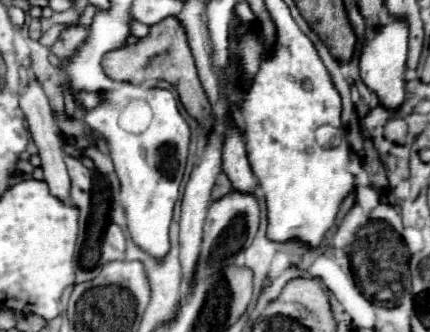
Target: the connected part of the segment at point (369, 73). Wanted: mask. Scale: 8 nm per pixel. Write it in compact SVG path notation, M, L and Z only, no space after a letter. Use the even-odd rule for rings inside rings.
M392 16L388 24L378 26L374 30L374 36L364 42L362 54L360 54L360 76L364 84L376 92L378 100L386 104L390 110L398 110L404 102L404 70L406 70L406 52L408 52L408 22L406 18Z

